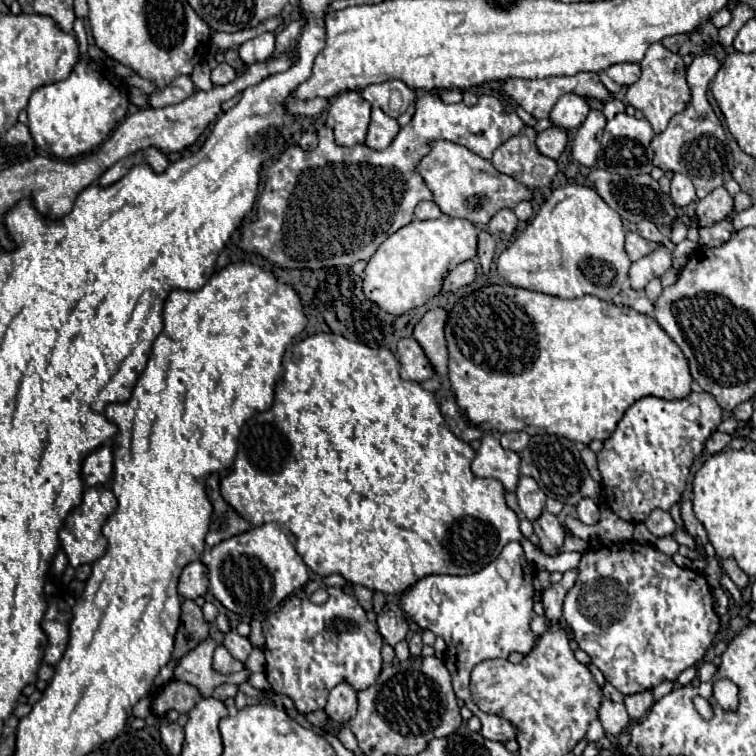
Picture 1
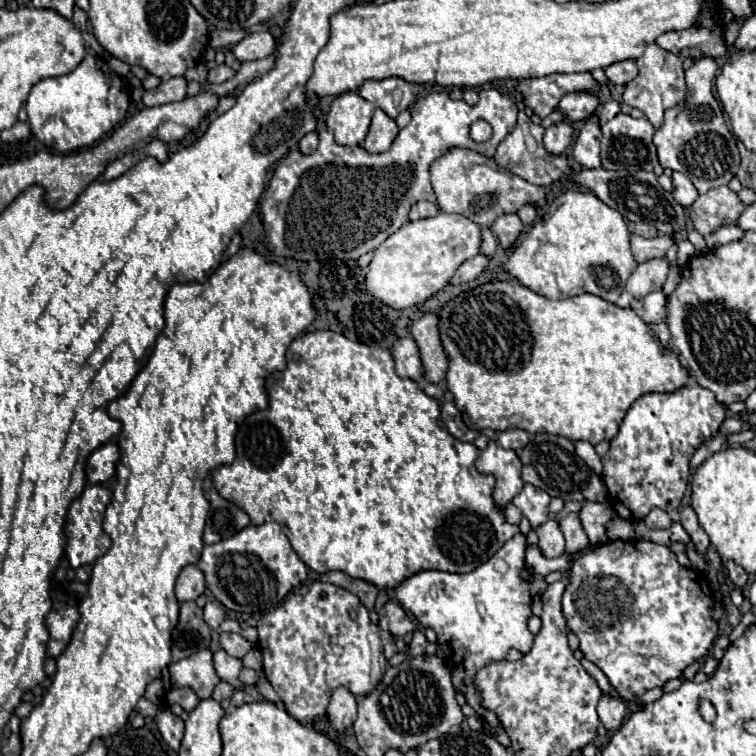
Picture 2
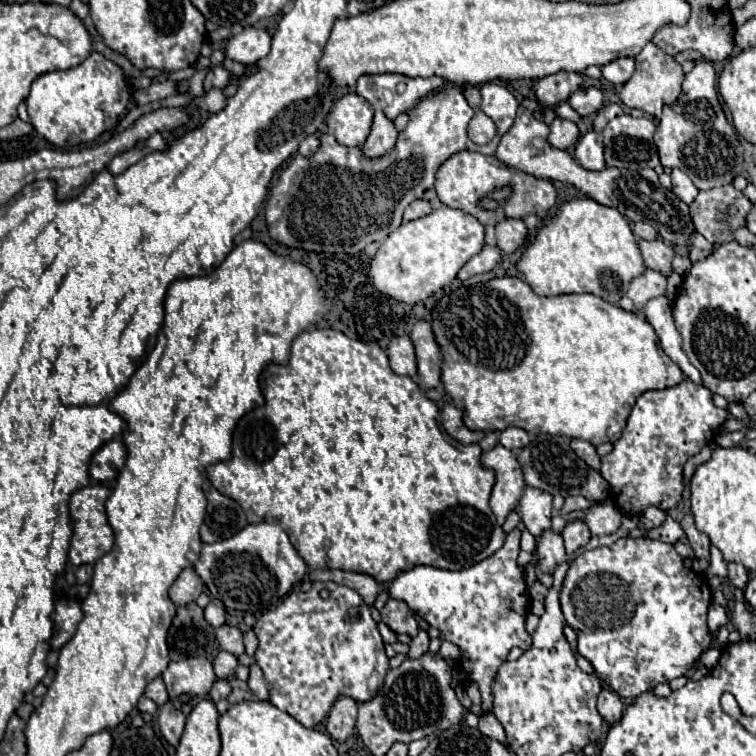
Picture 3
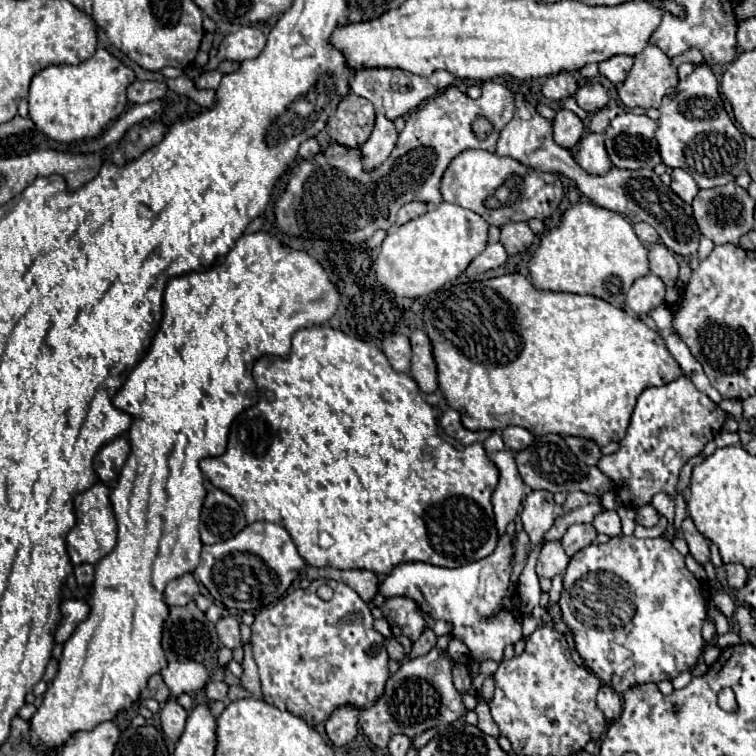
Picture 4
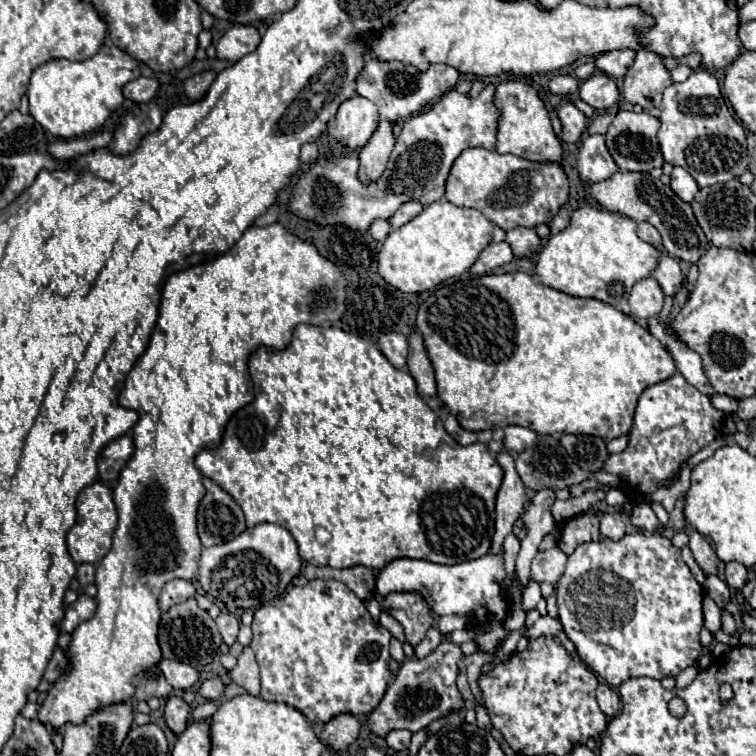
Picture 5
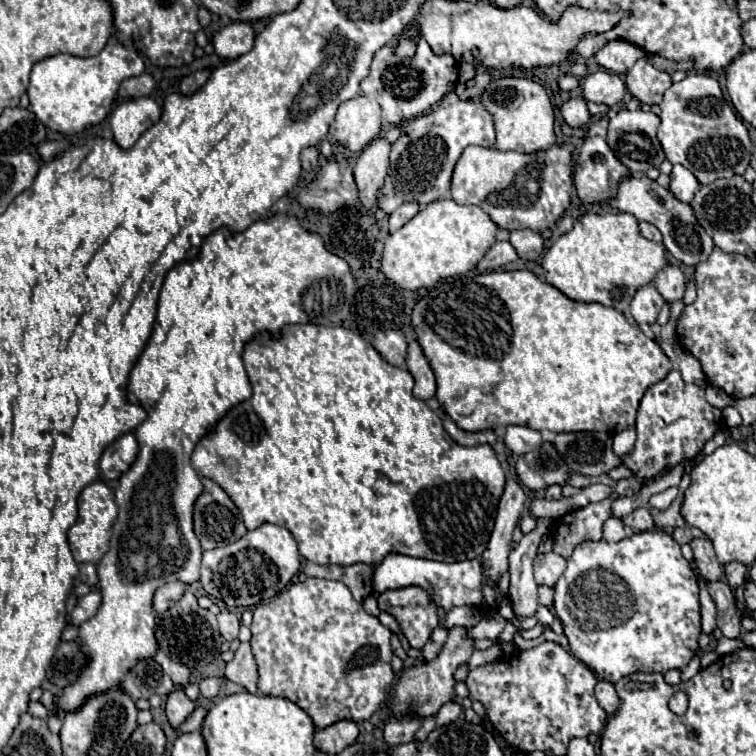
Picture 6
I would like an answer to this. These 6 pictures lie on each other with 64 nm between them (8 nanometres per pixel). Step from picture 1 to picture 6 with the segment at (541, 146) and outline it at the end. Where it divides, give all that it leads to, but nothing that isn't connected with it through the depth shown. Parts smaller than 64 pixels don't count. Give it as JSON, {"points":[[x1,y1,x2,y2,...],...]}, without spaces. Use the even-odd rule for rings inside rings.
{"points":[[576,96,576,98,570,98,568,102,564,102,560,106,560,112,562,112,562,118,564,122,570,126,570,128,584,128,588,122,590,122,590,114,588,114,588,108,586,108,586,100,582,96]]}

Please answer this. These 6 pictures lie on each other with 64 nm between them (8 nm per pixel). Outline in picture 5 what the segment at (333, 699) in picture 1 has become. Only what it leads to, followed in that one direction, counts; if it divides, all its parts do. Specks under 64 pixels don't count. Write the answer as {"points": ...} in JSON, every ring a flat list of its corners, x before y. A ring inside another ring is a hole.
{"points":[[338,714,324,724,324,730,320,732,320,740,324,740,326,746,330,746,332,750,344,750,358,738,358,730,360,730,358,716]]}

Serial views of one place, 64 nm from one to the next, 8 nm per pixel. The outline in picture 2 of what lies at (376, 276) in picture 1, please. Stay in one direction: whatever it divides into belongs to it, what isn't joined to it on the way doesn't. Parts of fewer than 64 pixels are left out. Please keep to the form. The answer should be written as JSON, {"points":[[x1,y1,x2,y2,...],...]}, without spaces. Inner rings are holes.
{"points":[[440,212,432,218,408,222,376,248,366,272,366,290,394,310,418,306,438,294,464,260,480,252,480,242,480,226,464,216]]}

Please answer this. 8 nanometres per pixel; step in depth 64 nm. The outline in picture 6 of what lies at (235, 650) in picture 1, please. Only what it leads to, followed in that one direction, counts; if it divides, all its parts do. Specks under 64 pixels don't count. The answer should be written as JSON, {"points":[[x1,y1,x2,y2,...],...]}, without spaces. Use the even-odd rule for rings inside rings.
{"points":[[232,612,218,614,218,628,220,628,220,634,226,642,232,642,234,638,238,638,238,626,240,626,240,620]]}

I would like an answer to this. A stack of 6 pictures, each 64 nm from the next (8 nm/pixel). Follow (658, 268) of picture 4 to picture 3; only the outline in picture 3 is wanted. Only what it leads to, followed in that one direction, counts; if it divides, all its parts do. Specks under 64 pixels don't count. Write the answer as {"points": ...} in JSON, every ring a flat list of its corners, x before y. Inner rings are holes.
{"points":[[638,238,636,244,638,244,638,250,642,254,646,268,660,268,660,272,664,272,666,276,672,272,672,268,670,268,670,262,674,256,672,244,664,242,662,238,654,238,654,240]]}

